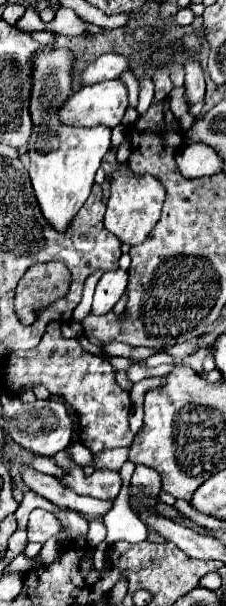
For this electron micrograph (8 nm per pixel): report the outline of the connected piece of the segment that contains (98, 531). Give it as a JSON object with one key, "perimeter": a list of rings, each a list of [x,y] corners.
{"perimeter":[[[90,520],[90,530],[88,530],[88,536],[86,536],[88,546],[96,548],[98,544],[104,542],[104,538],[106,538],[106,526],[104,526],[104,522],[102,520]]]}

